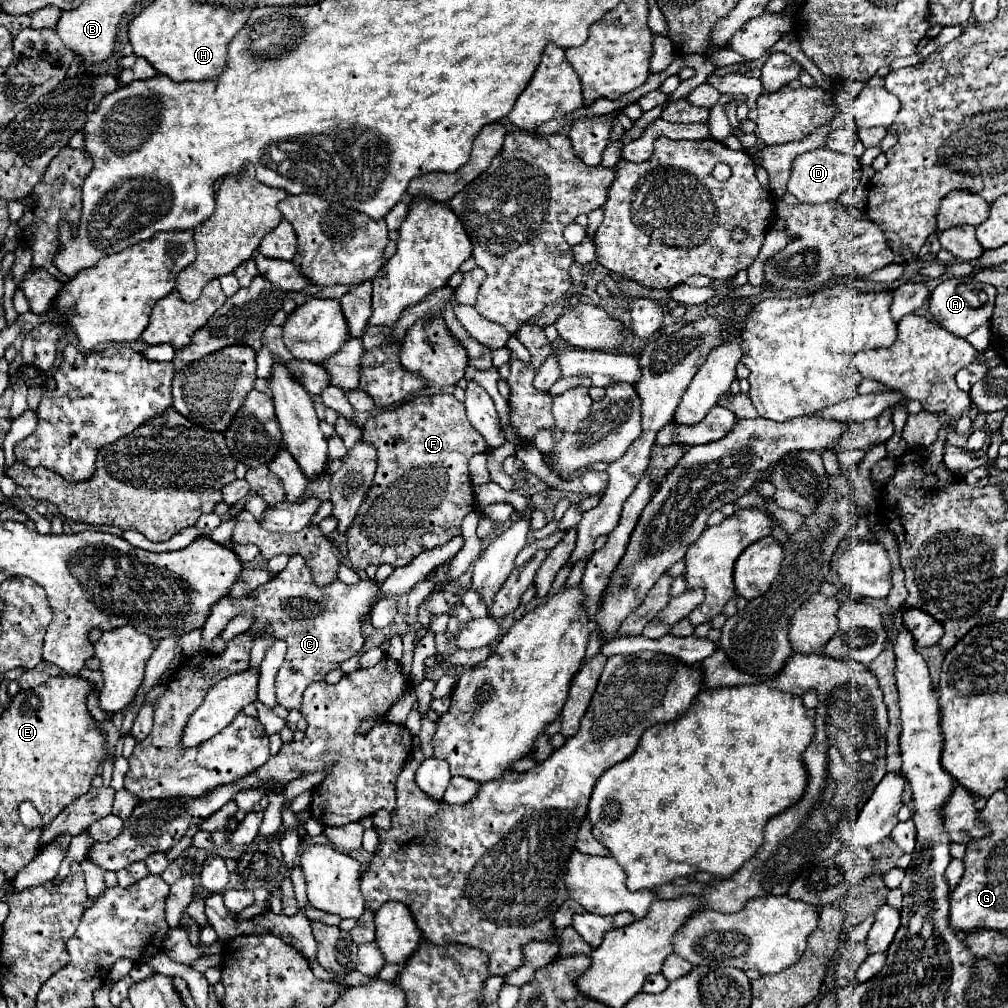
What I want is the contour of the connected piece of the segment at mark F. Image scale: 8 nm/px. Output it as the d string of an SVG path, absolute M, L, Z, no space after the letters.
M425 394L421 396L415 396L413 400L397 406L397 408L391 408L391 410L385 410L385 412L375 412L367 418L367 422L363 424L363 442L367 444L373 444L377 448L377 472L375 472L375 480L351 524L351 528L347 530L347 558L349 558L349 564L357 570L365 570L367 564L375 564L375 566L381 566L381 564L391 564L393 568L399 568L399 566L407 566L415 556L419 556L421 552L425 550L433 550L437 546L443 546L447 540L451 540L451 536L459 536L461 534L461 522L463 518L475 510L475 494L473 494L473 486L471 486L471 480L469 480L469 458L477 452L483 452L485 450L485 442L483 442L483 436L479 436L479 432L475 432L475 428L469 424L467 416L465 416L465 406L455 400L455 396L451 394L433 394L433 396L427 396L425 400Z

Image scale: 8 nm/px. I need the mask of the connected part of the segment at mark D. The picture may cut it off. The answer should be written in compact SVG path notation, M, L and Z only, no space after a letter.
M819 148L807 154L801 154L793 160L793 172L787 182L787 190L805 204L823 204L829 200L837 200L845 190L851 190L859 185L861 164L851 154L833 152L827 148Z

